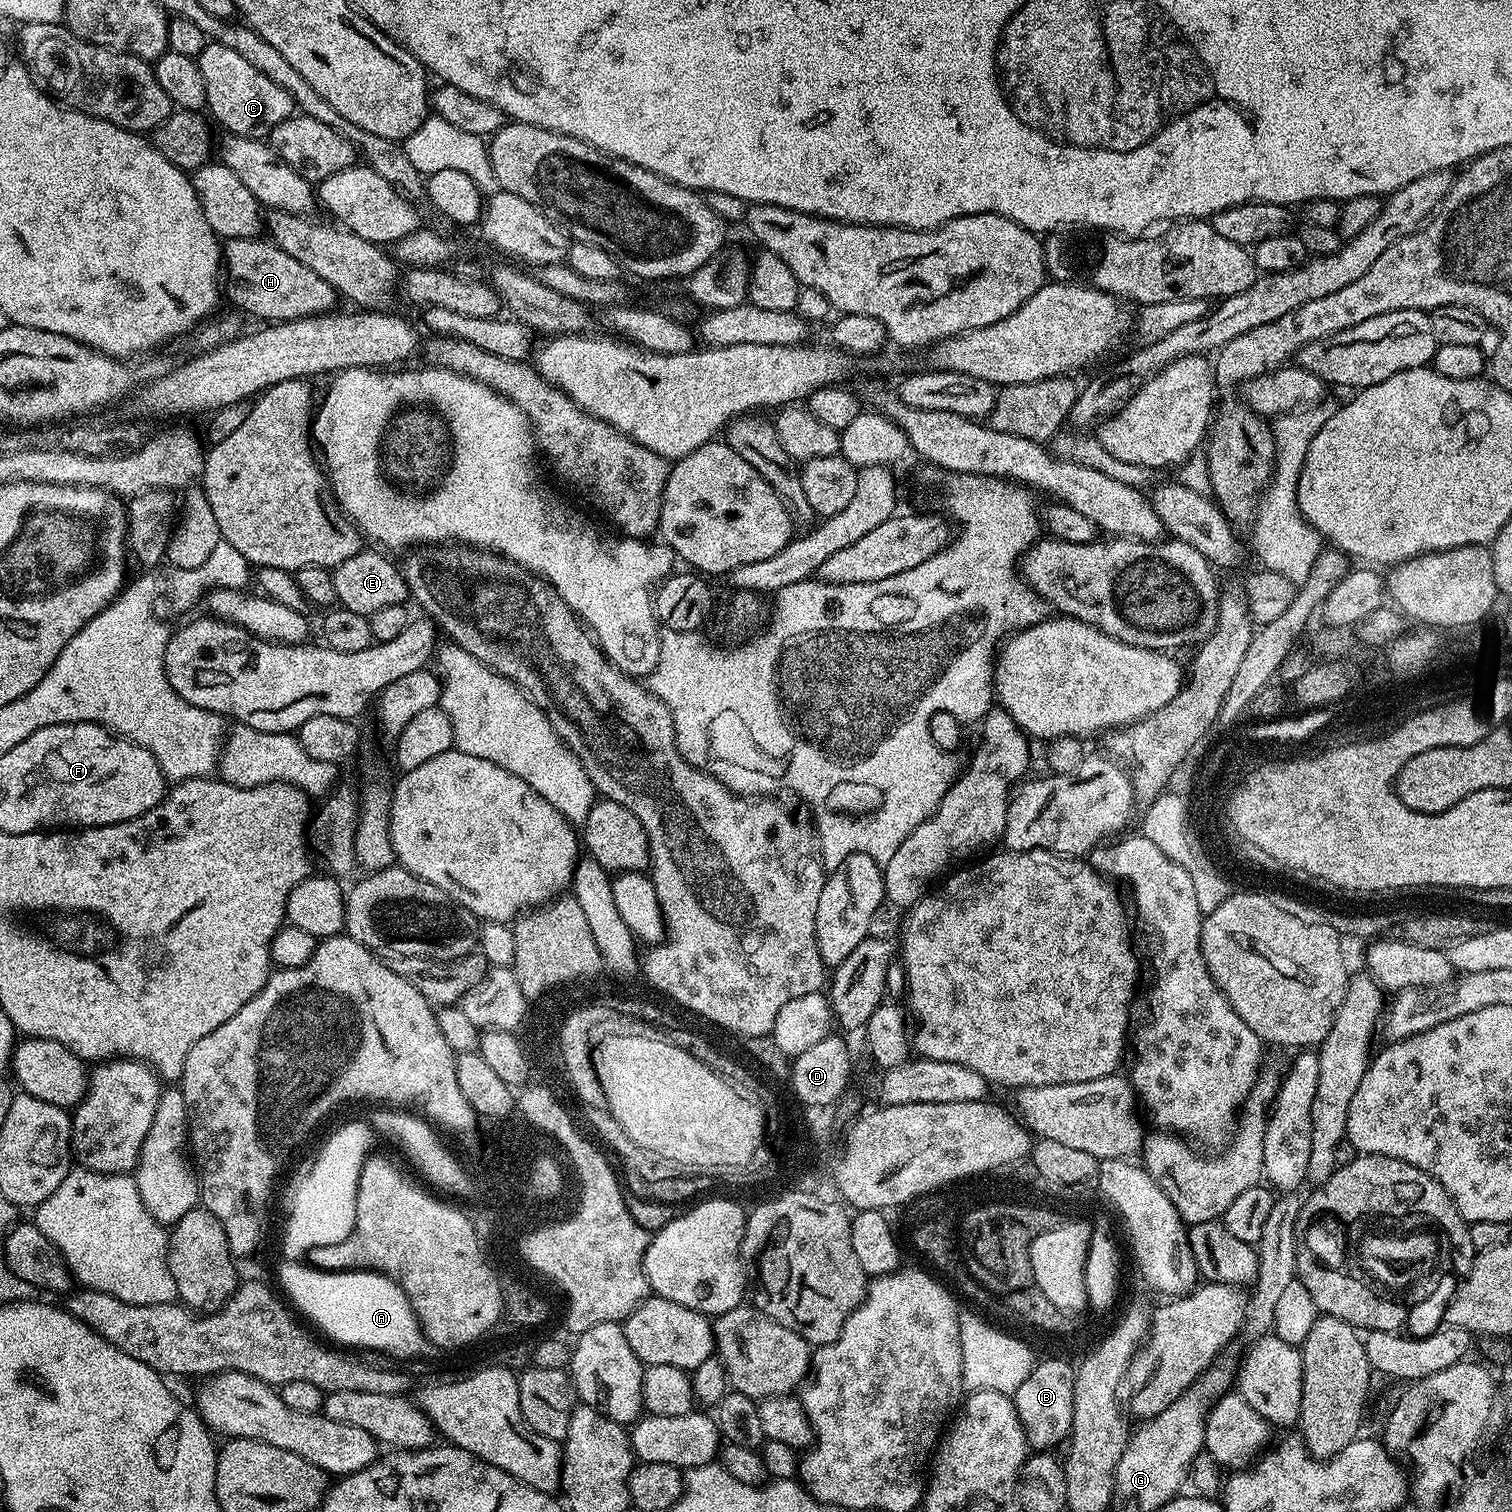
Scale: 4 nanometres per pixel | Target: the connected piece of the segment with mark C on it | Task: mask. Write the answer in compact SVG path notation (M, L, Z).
M208 42L204 45L198 63L202 70L202 82L206 82L207 111L212 111L211 119L225 124L228 127L225 129L231 135L264 138L274 126L278 126L278 122L293 115L294 105L290 94L286 94L278 82L270 82L262 70L254 70L254 66L250 66L250 62L246 62L238 50Z

